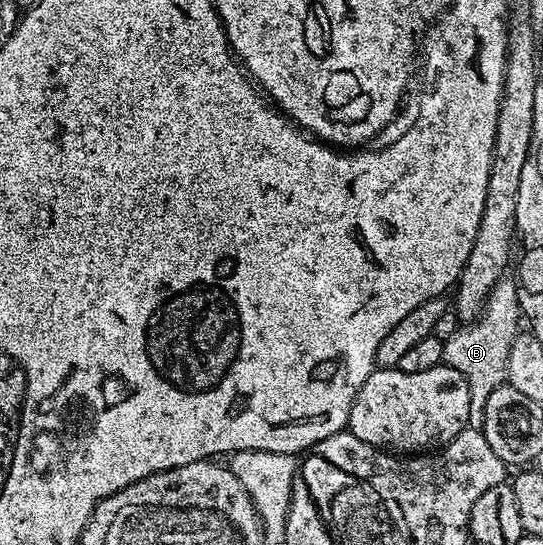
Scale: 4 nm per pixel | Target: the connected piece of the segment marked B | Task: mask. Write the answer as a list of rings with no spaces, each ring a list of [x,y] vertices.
[[[504,277],[492,289],[478,318],[459,326],[458,331],[443,342],[442,363],[456,369],[456,373],[460,373],[464,381],[468,381],[471,424],[481,424],[484,405],[492,394],[492,389],[506,382],[508,353],[512,350],[512,341],[516,341],[520,333],[518,322],[523,322],[523,319],[522,306],[518,300],[518,283],[513,278]]]

